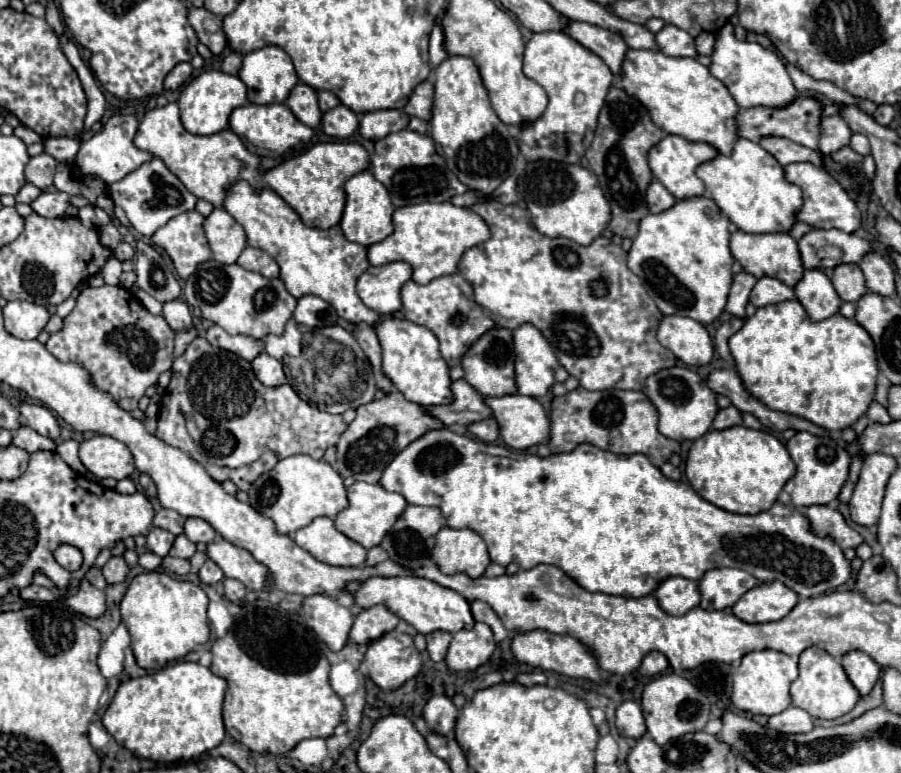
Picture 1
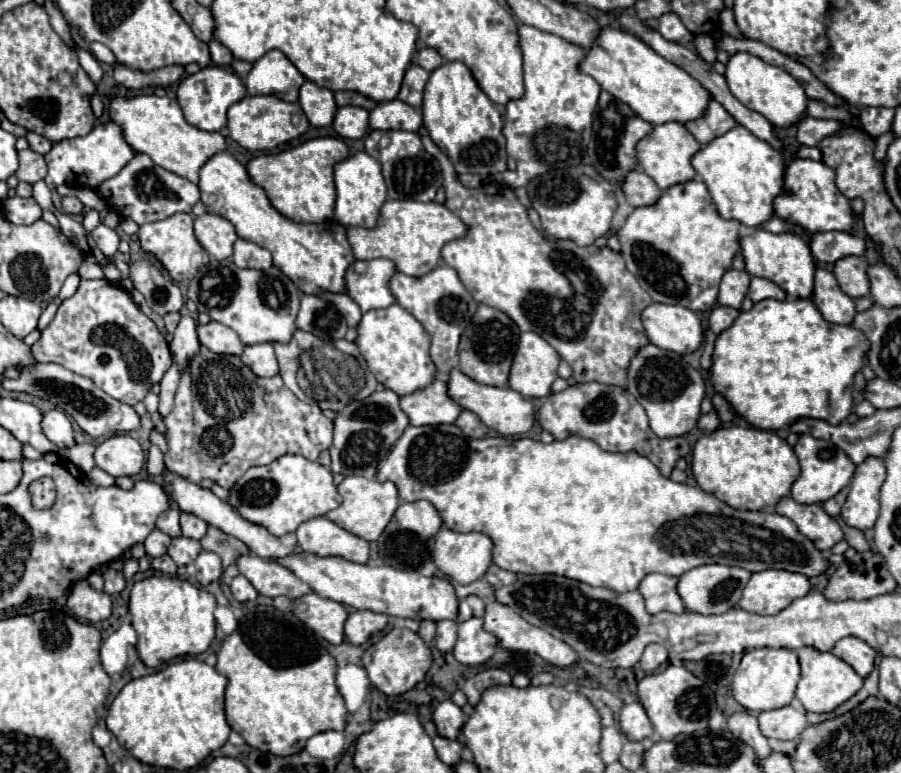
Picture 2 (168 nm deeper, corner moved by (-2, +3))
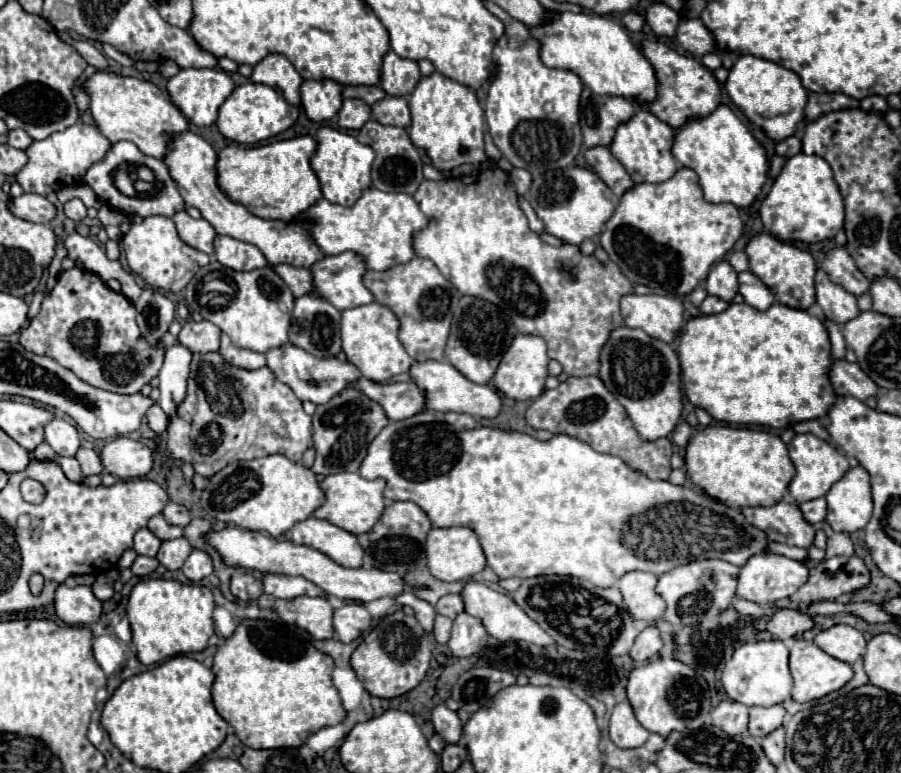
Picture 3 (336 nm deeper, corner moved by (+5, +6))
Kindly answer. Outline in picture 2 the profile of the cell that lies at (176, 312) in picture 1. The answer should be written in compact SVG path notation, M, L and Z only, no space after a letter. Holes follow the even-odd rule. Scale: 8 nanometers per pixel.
M183 315L171 341L171 351L179 371L185 371L189 367L189 361L193 361L199 347L201 345L197 339L197 325L189 315Z

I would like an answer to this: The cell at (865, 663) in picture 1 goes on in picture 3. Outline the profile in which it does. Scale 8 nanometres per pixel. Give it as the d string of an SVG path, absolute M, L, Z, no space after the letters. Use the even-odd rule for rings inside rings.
M844 624L832 626L830 630L822 630L820 634L816 634L814 642L826 654L830 654L846 664L854 664L866 650L866 640L864 640L862 632L858 632L850 626L844 626Z

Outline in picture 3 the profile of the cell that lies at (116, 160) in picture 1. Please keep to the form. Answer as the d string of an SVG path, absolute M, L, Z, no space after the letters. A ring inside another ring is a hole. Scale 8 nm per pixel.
M76 122L74 126L66 128L64 132L54 132L50 138L32 142L26 150L28 164L16 174L16 182L24 188L24 192L34 192L46 196L56 192L62 186L82 182L86 170L100 162L106 152L112 148L112 142L102 136L98 126L88 126L84 122Z

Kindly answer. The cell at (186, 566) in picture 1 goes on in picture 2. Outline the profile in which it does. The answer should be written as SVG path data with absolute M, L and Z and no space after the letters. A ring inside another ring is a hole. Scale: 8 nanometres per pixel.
M163 555L163 557L157 557L157 559L151 559L151 569L155 571L161 571L161 573L167 573L167 575L175 575L177 571L177 565L173 563L173 559L169 555Z

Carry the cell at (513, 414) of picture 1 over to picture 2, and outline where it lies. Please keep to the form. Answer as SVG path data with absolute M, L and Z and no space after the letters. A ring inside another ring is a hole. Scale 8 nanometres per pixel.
M451 369L447 389L449 389L449 395L453 397L453 401L457 401L463 409L475 413L487 427L495 429L497 433L501 433L505 437L517 437L517 435L529 431L531 425L535 423L533 403L509 387L481 385L481 383L469 379L467 375L463 375L459 369Z

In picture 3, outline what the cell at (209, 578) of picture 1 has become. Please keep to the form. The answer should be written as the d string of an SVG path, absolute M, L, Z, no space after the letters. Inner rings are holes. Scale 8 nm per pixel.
M192 550L192 554L188 556L188 560L182 566L182 572L184 572L184 576L188 580L200 582L202 578L206 578L206 576L210 576L214 572L212 558L204 550Z

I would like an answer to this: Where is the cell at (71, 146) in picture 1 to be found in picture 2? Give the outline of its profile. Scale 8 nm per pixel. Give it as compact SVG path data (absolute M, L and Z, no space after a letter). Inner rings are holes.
M27 133L27 135L25 135L25 139L27 139L29 147L31 147L33 151L41 153L41 155L45 155L45 153L53 147L53 143L51 143L51 141L47 141L45 137L41 137L41 135L37 135L37 133Z

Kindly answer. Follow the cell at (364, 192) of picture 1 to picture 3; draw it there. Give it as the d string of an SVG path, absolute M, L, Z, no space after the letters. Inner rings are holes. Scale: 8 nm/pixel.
M320 128L316 140L318 140L318 150L310 162L312 162L312 170L320 180L324 198L332 204L340 204L346 208L354 206L362 196L362 192L372 186L370 170L374 162L374 150L370 150L370 146L360 144L354 136L334 128Z

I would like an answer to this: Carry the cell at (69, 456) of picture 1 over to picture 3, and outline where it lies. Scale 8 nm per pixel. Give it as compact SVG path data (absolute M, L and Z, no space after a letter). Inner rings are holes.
M80 448L80 450L76 452L76 460L80 462L84 476L102 474L102 464L100 464L100 458L98 458L98 454L96 454L94 450L90 450L90 448Z

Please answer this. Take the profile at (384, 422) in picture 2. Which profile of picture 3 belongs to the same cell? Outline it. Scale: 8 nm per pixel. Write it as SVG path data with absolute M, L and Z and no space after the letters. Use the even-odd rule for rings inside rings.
M346 388L328 404L318 406L312 420L316 448L316 460L312 470L322 476L342 472L342 468L346 472L358 472L362 460L366 458L366 444L370 444L380 434L380 430L390 422L384 408L356 388Z

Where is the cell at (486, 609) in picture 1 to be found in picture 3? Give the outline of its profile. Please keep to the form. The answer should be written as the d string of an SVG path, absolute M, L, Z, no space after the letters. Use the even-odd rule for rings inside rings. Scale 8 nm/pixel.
M448 594L448 596L442 596L436 604L436 612L442 614L442 616L448 616L448 618L456 618L460 612L464 612L464 600L462 596L458 594Z

